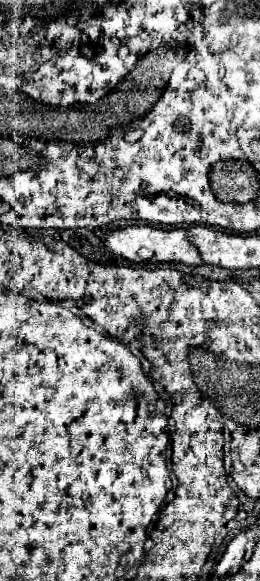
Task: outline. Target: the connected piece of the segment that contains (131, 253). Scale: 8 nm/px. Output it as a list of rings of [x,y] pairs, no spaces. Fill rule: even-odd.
[[[126,226],[126,228],[118,228],[118,230],[110,230],[102,236],[102,244],[116,256],[126,258],[128,262],[141,263],[152,261],[156,263],[163,262],[182,262],[188,266],[200,266],[200,254],[196,252],[196,248],[192,248],[192,244],[188,244],[188,238],[184,236],[184,230],[180,228],[172,228],[172,230],[164,230],[164,228],[154,228],[154,226]]]

